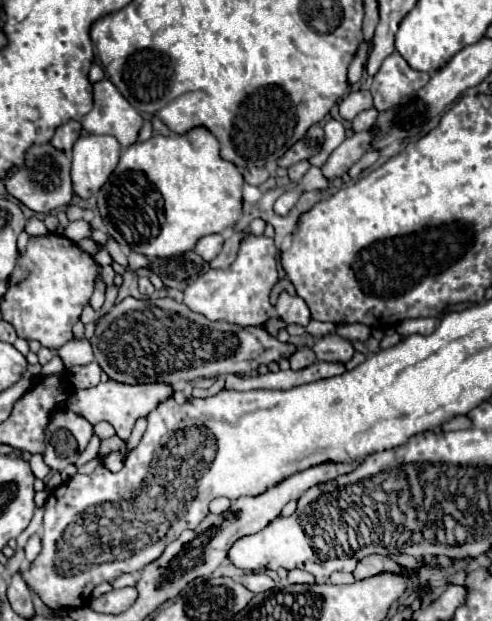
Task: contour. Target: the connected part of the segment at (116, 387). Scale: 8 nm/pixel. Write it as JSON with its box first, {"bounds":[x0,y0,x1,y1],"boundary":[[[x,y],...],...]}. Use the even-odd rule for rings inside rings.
{"bounds":[67,381,173,441],"boundary":[[[105,381],[99,383],[95,387],[89,389],[75,389],[69,399],[67,399],[67,409],[85,417],[89,423],[99,423],[99,421],[109,421],[115,431],[117,437],[121,437],[123,441],[129,439],[133,423],[137,417],[149,415],[163,399],[171,397],[173,387],[167,383],[151,383],[151,385],[123,385],[123,383],[115,383],[115,381]]]}

